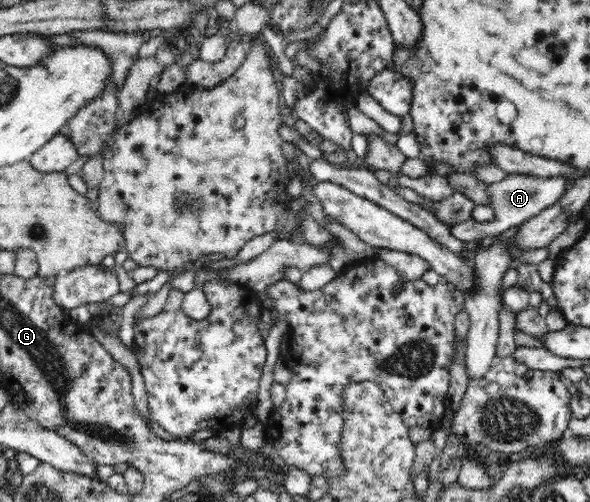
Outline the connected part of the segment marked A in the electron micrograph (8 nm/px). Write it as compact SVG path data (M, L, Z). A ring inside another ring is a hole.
M506 173L506 177L498 183L486 184L486 192L490 196L490 206L495 220L478 222L473 217L466 222L450 226L450 233L462 241L479 241L484 237L500 235L510 227L520 226L526 220L538 215L547 207L558 203L566 191L566 177L534 177L521 173Z

